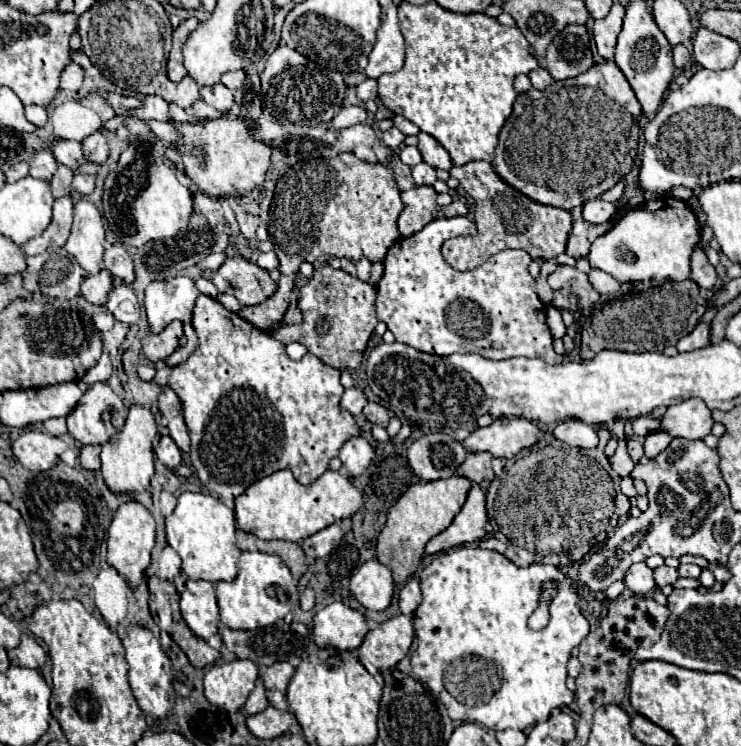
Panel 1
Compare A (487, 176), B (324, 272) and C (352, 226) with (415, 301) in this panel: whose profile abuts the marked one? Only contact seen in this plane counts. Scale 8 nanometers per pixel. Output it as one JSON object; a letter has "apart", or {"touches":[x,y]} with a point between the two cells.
{"A":{"touches":[481,263]},"B":{"touches":[373,304]},"C":{"touches":[390,247]}}

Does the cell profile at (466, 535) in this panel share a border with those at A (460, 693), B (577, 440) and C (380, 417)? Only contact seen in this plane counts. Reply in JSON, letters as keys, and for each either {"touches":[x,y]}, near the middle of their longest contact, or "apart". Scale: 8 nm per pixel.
{"A":{"touches":[449,549]},"B":"apart","C":"apart"}

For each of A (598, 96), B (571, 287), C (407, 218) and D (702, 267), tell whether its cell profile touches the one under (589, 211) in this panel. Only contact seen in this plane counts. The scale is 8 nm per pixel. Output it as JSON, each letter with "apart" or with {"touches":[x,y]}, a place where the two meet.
{"A":{"touches":[590,199]},"B":"apart","C":"apart","D":"apart"}

